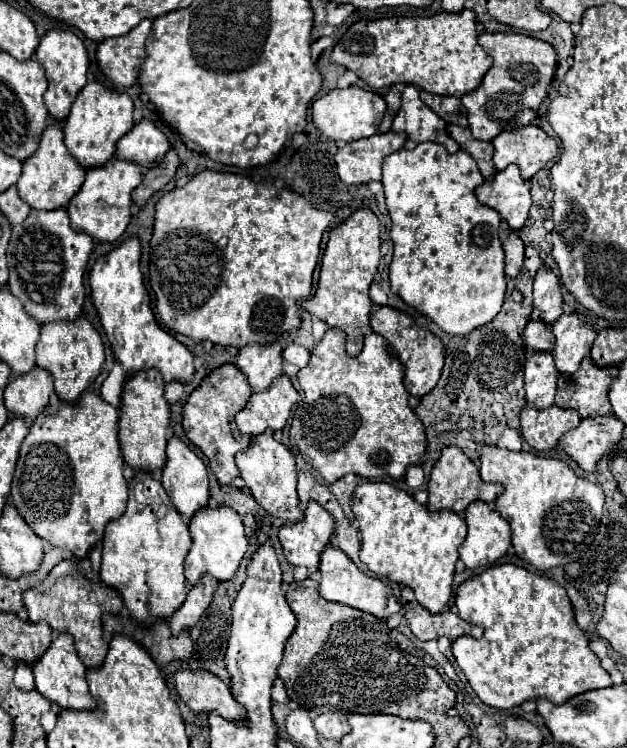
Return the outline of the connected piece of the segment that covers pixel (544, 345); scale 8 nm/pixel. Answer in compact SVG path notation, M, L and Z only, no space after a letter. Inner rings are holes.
M531 319L523 331L523 343L527 347L531 347L533 351L553 351L555 347L555 337L551 333L551 329L547 325L543 325L543 321Z

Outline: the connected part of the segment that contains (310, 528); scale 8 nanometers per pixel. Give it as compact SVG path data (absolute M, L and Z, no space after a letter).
M307 501L303 519L279 529L279 541L287 561L291 565L305 565L309 573L315 573L319 569L319 555L329 545L333 529L333 517L317 501Z

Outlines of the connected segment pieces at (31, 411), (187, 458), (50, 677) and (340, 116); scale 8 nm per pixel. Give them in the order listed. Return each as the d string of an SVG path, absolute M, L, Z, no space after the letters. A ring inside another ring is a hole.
M33 367L27 373L17 375L5 387L5 407L11 415L23 417L27 421L35 419L35 413L49 403L53 391L53 377L47 369Z
M175 435L167 441L167 459L165 459L165 467L161 473L161 483L165 491L169 493L177 511L185 517L195 515L209 501L209 479L207 479L205 463Z
M59 633L49 649L43 653L41 659L37 659L33 665L33 675L35 675L35 687L39 693L43 693L47 699L55 701L63 709L91 709L95 707L93 697L89 695L89 685L85 681L85 665L79 659L75 647L73 647L73 637L67 633Z
M363 87L333 89L311 105L313 123L323 135L327 135L333 141L357 141L357 139L375 135L379 131L379 123L383 121L385 111L387 111L387 105L383 97Z

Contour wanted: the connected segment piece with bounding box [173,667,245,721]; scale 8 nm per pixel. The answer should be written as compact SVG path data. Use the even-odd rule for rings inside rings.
M181 667L173 675L179 697L189 705L191 711L219 711L229 721L245 717L243 707L233 699L229 685L207 669L191 671Z

